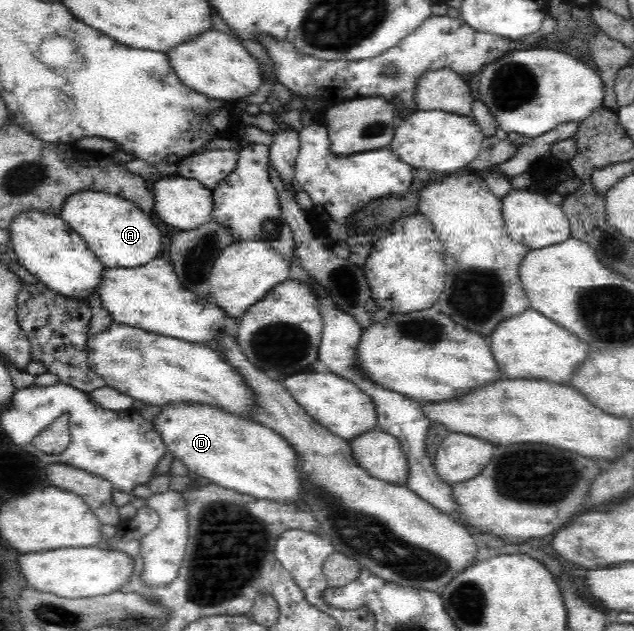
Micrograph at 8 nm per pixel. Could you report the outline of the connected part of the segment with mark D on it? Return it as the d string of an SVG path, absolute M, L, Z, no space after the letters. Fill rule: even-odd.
M179 400L161 402L151 428L188 470L211 483L257 499L295 502L299 481L295 475L295 453L271 429L238 412L229 412L206 402Z

